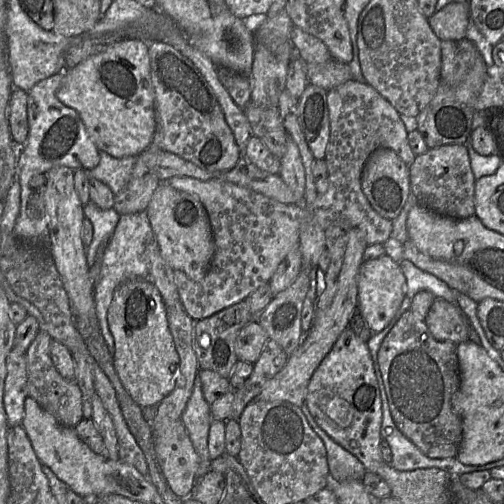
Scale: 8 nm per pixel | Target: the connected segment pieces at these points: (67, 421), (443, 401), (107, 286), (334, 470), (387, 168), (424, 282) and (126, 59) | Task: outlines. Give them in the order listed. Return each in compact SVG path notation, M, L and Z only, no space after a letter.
M40 329L26 351L28 396L32 397L63 426L74 428L82 419L84 396L75 380L64 379L57 371L50 357L50 344L53 339Z
M409 309L383 339L378 351L378 364L391 416L399 431L429 458L456 457L462 441L462 421L451 405L452 396L460 386L457 344L435 339L425 321Z
M146 212L124 214L120 215L117 227L105 248L100 274L95 281L94 297L100 331L111 355L114 353L114 339L109 330L107 315L114 291L124 281L149 278L146 247L153 238L155 237Z
M306 403L301 407L310 427L322 440L326 452L329 474L332 483L360 480L364 478L366 469L359 459L331 439L316 423Z
M377 148L363 166L361 188L372 208L392 221L399 215L410 194L409 166L393 150Z
M402 259L399 266L406 280L406 297L412 299L417 292L422 290L431 292L435 298L448 299L449 296L454 296L454 290L444 281L422 271L409 260Z
M124 38L63 72L57 99L79 114L99 151L115 158L138 156L153 141L156 131L155 94L151 80L148 43Z

